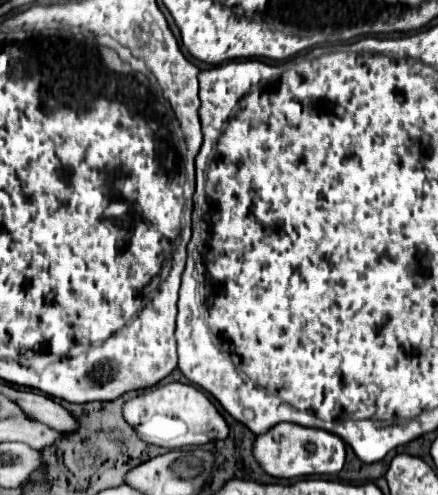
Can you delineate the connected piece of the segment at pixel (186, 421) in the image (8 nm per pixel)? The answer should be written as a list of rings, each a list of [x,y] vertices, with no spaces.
[[[165,384],[149,390],[143,396],[131,398],[123,406],[125,420],[135,428],[139,438],[147,444],[163,448],[183,448],[183,446],[201,446],[215,440],[225,440],[229,436],[229,426],[217,406],[193,384]]]

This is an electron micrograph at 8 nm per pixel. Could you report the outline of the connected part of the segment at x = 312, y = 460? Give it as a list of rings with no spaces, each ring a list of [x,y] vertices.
[[[281,422],[269,432],[257,436],[253,444],[253,454],[263,470],[275,478],[299,478],[299,476],[321,476],[339,474],[345,464],[345,442],[317,428],[305,428],[291,422]]]

